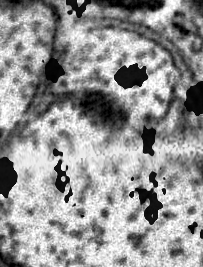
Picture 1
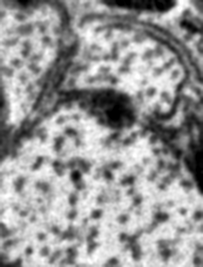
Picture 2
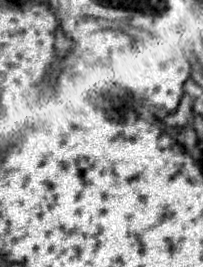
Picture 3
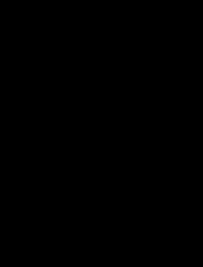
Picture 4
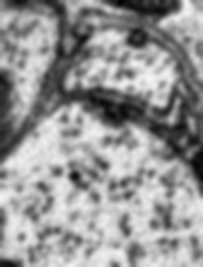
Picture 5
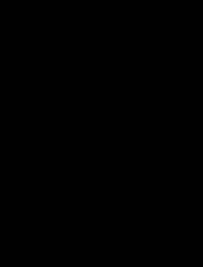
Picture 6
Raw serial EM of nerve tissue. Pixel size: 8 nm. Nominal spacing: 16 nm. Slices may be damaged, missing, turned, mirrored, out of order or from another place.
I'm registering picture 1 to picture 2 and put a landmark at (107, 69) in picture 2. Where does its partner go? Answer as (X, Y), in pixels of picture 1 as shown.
(99, 70)

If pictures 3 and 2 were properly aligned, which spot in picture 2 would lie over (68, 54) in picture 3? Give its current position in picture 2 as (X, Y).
(74, 51)

